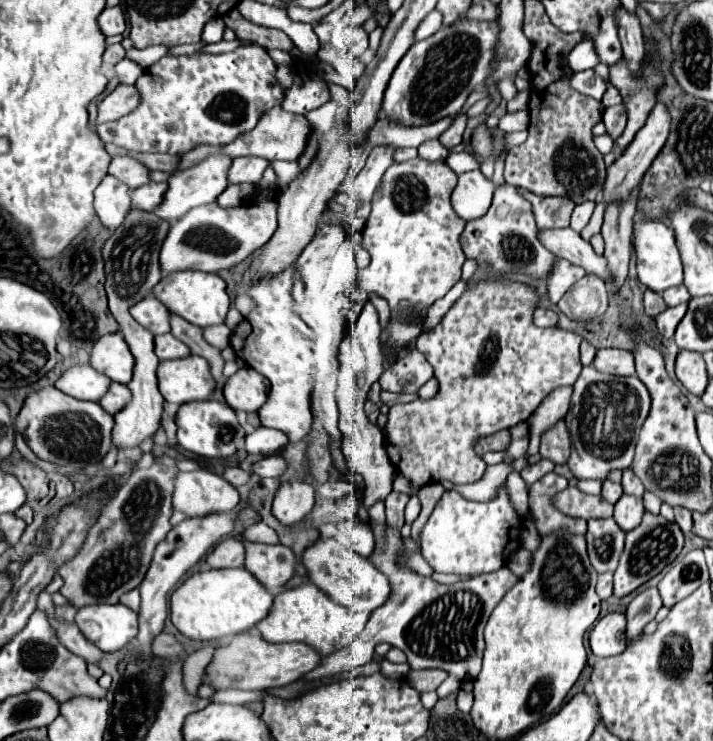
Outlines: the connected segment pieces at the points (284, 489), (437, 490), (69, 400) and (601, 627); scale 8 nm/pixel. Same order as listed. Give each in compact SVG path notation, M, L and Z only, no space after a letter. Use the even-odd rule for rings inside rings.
M282 483L276 491L272 515L284 523L294 525L302 521L314 507L314 489L308 483Z
M430 483L430 485L426 485L426 487L422 487L418 491L418 497L420 497L420 503L422 503L422 511L420 511L418 519L412 523L412 539L416 543L418 543L418 531L422 531L426 519L430 517L430 511L434 509L434 505L442 497L442 493L444 493L442 483Z
M44 387L28 395L16 417L16 429L24 435L28 447L38 459L76 469L98 465L102 461L102 457L110 451L112 427L114 417L106 413L100 403L74 399L56 387Z
M608 613L590 631L590 649L596 657L618 655L626 649L626 615Z

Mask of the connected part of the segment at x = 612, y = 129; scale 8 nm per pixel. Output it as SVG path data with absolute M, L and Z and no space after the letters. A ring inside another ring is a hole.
M622 105L606 107L604 115L602 115L602 121L606 125L606 133L616 141L626 127L626 109Z

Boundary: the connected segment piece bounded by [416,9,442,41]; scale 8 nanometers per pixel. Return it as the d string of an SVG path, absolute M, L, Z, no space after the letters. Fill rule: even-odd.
M432 11L420 25L418 25L418 31L416 31L416 41L420 39L426 39L430 35L434 35L438 29L442 27L442 13L440 11Z

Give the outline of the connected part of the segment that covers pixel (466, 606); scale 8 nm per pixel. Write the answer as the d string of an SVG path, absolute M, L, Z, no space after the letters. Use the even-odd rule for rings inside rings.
M386 525L384 539L386 543L382 547L374 547L368 559L390 579L390 585L394 585L394 599L390 599L382 611L372 613L364 631L352 641L352 649L346 647L338 653L328 655L322 661L322 667L310 671L303 678L311 681L342 671L352 671L374 657L374 647L378 643L388 643L406 653L408 665L412 669L442 669L458 679L474 681L482 665L484 627L498 601L518 583L518 577L504 565L494 573L484 573L454 585L442 585L432 577L422 577L404 565L400 529Z

